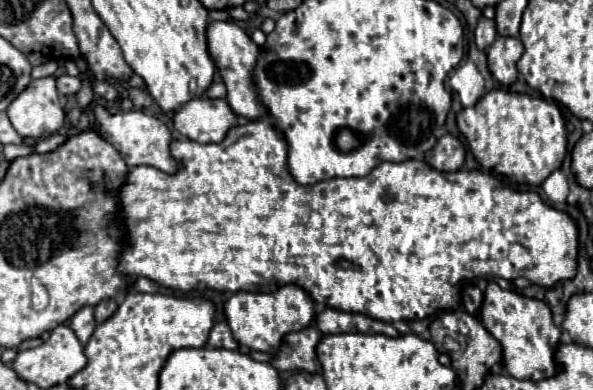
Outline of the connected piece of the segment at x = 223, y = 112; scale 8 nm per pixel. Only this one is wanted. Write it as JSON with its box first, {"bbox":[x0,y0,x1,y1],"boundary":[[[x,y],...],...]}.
{"bbox":[174,97,238,143],"boundary":[[[198,97],[184,103],[174,115],[176,131],[198,143],[220,143],[236,125],[238,117],[226,99]]]}

